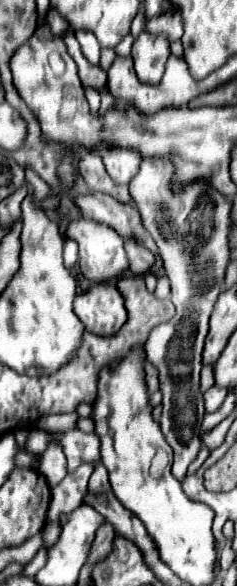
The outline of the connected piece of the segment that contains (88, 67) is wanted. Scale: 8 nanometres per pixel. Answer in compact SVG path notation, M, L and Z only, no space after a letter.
M73 31L65 33L63 39L65 39L65 43L67 43L69 51L71 51L71 57L75 59L75 63L77 63L77 67L79 67L79 77L81 77L83 85L85 85L85 87L91 87L91 89L95 89L95 91L101 91L101 87L103 87L105 81L107 81L107 73L105 73L103 69L99 69L99 65L93 65L93 63L89 63L89 61L85 59L85 55L81 53L81 47L79 47L75 35L73 35Z

